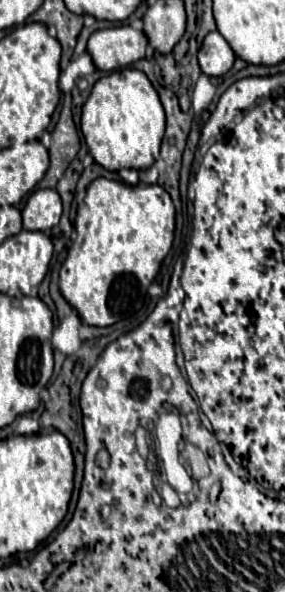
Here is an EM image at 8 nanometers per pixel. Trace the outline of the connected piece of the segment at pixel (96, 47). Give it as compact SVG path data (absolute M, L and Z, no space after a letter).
M119 25L99 29L89 37L87 51L93 63L101 71L117 71L133 61L139 61L147 53L149 39L145 31L137 31L131 25Z

